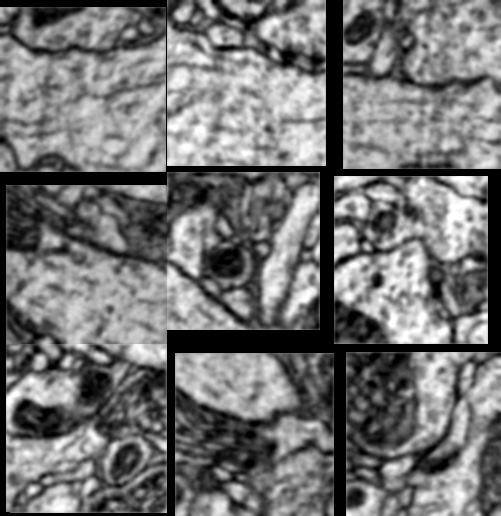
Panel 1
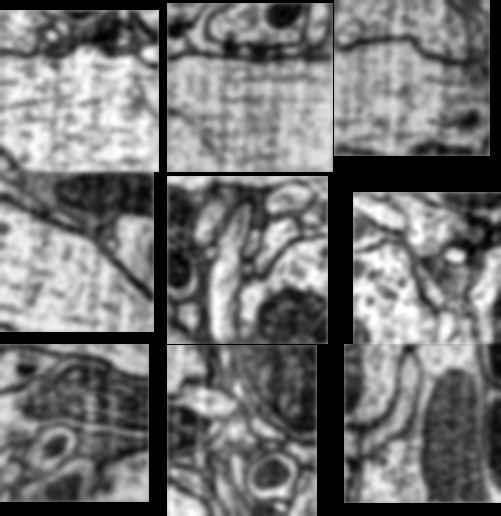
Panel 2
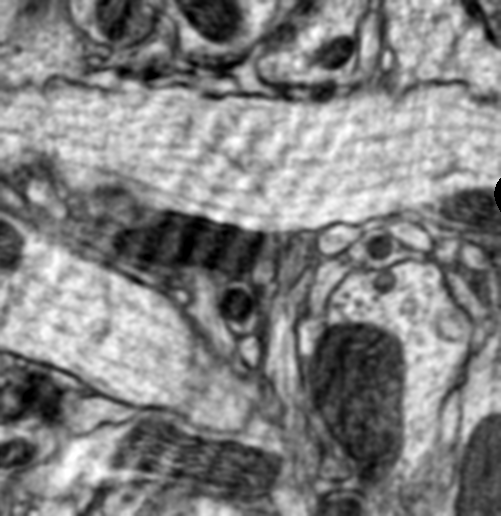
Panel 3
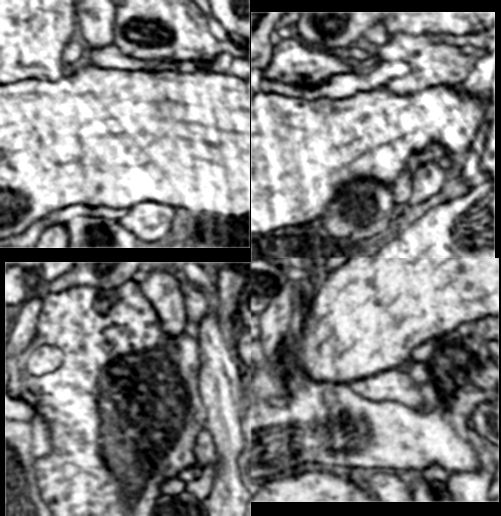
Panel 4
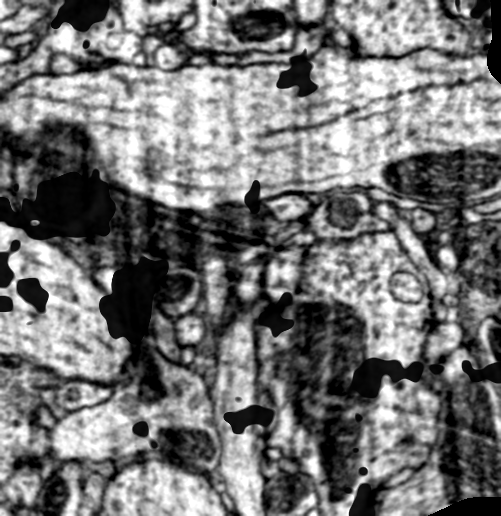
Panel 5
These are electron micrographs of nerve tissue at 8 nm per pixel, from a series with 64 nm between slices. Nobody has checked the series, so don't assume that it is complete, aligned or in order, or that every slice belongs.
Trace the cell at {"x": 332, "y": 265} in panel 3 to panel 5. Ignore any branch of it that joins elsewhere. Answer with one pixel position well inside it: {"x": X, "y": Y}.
{"x": 283, "y": 274}

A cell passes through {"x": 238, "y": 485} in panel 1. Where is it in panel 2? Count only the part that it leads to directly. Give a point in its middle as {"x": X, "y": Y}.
{"x": 185, "y": 478}

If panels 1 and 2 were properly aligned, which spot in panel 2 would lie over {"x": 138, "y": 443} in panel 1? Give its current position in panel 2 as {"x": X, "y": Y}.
{"x": 67, "y": 426}

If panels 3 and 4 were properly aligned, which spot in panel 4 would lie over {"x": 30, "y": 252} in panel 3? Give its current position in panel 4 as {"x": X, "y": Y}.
{"x": 435, "y": 244}

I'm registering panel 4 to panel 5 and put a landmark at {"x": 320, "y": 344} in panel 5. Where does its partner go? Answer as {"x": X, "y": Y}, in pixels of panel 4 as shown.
{"x": 147, "y": 392}

